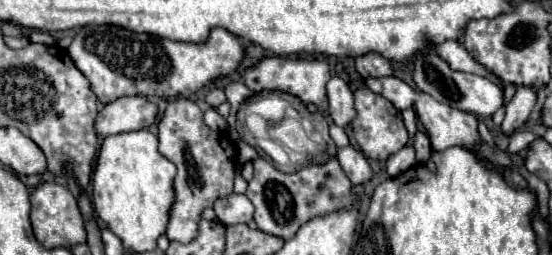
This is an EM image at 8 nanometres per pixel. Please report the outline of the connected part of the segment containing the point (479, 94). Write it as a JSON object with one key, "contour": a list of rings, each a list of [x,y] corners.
{"contour":[[[424,51],[414,57],[414,81],[422,93],[432,95],[444,105],[450,105],[460,111],[468,111],[472,115],[480,117],[492,117],[502,105],[504,105],[504,91],[494,81],[482,77],[482,75],[470,75],[470,73],[458,73],[450,71],[448,63],[434,55],[434,51]]]}

